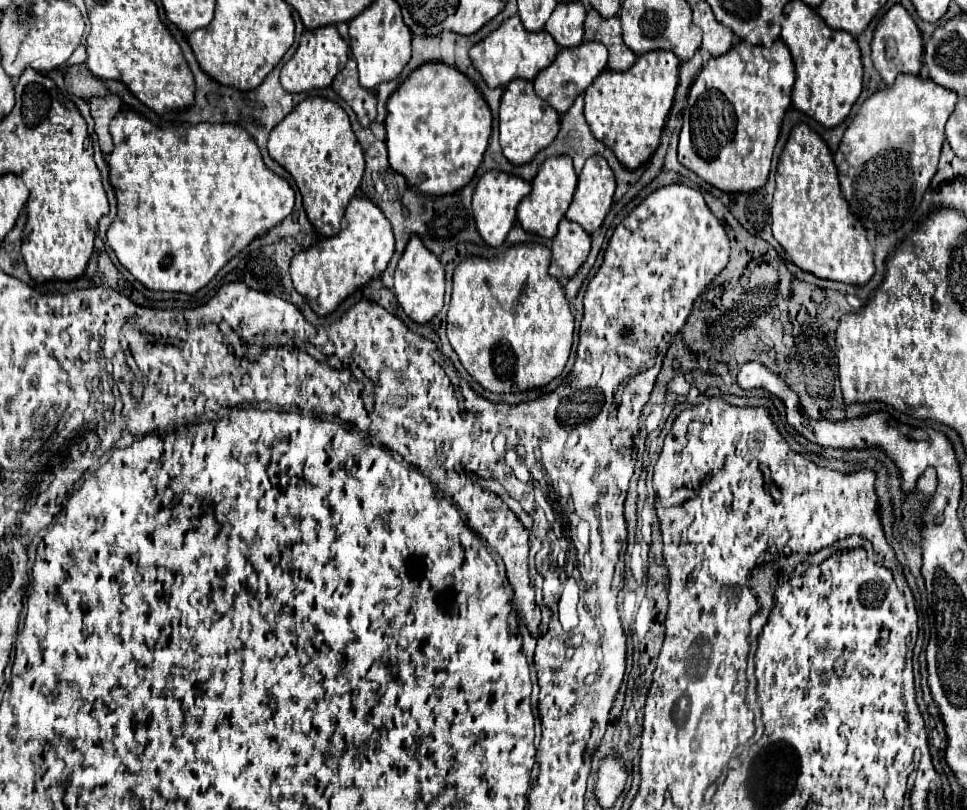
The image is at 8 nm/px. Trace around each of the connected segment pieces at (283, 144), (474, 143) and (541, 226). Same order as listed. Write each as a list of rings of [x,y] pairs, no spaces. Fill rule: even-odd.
[[[305,98],[271,132],[269,154],[293,176],[317,234],[327,238],[339,234],[345,208],[355,196],[365,168],[363,150],[351,130],[347,112],[327,98]]]
[[[429,62],[413,70],[387,102],[389,164],[429,196],[461,190],[475,176],[491,138],[491,110],[477,86],[455,66]]]
[[[551,156],[547,158],[539,170],[537,176],[533,178],[533,190],[527,198],[521,200],[517,206],[517,218],[523,226],[523,230],[531,234],[539,234],[543,238],[553,238],[557,234],[557,224],[565,216],[573,194],[577,188],[577,174],[573,170],[573,162],[567,156]]]

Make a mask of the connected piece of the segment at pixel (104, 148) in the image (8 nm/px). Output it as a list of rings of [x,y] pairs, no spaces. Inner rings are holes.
[[[107,94],[103,98],[93,96],[89,100],[91,104],[91,116],[95,120],[95,134],[99,138],[99,146],[103,154],[109,154],[113,150],[113,138],[109,134],[109,122],[115,118],[115,114],[121,108],[121,98],[115,94]]]

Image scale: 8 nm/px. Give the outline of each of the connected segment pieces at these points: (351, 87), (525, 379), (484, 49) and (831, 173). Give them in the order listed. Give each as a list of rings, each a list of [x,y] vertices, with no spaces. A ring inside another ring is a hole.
[[[349,58],[345,68],[335,76],[331,88],[353,108],[361,126],[369,126],[377,118],[377,96],[359,84],[357,62],[353,58]]]
[[[513,244],[497,258],[463,258],[453,274],[453,292],[447,312],[447,338],[471,378],[491,392],[539,388],[557,378],[573,344],[573,314],[563,286],[549,276],[551,250],[541,244]]]
[[[513,16],[471,48],[471,60],[491,88],[503,88],[513,78],[533,80],[543,68],[547,68],[555,60],[557,52],[559,46],[549,32],[527,32],[519,16]]]
[[[807,124],[793,126],[779,156],[771,224],[773,236],[783,246],[787,258],[805,272],[857,286],[869,282],[875,272],[873,248],[867,242],[863,224],[855,220],[841,194],[833,154]]]

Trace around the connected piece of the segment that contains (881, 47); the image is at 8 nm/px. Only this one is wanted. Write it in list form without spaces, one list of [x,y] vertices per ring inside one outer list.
[[[895,4],[893,8],[889,8],[887,14],[879,20],[879,24],[873,32],[873,40],[871,40],[871,58],[873,58],[877,72],[885,80],[885,84],[895,82],[897,74],[901,74],[901,72],[919,74],[921,62],[923,62],[921,32],[919,32],[917,24],[913,22],[913,18],[909,16],[909,12],[901,4]]]

